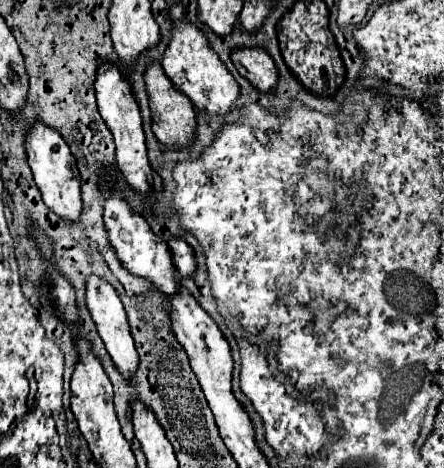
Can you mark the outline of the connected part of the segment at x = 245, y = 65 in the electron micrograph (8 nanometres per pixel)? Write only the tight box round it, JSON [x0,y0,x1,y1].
[231,49,279,93]

